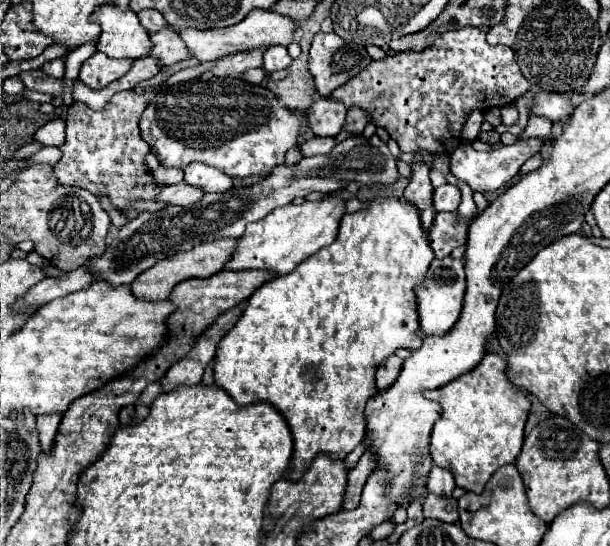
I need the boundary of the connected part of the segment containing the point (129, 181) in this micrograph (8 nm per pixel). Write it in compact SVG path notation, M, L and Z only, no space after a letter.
M134 91L116 93L102 111L92 111L86 103L74 101L68 109L66 141L58 147L62 159L54 165L56 181L64 187L86 189L96 197L108 197L126 219L134 219L138 211L132 203L154 199L154 195L164 189L164 183L156 181L146 165L150 147L144 143L138 129L138 119L146 107L146 97L136 95Z

